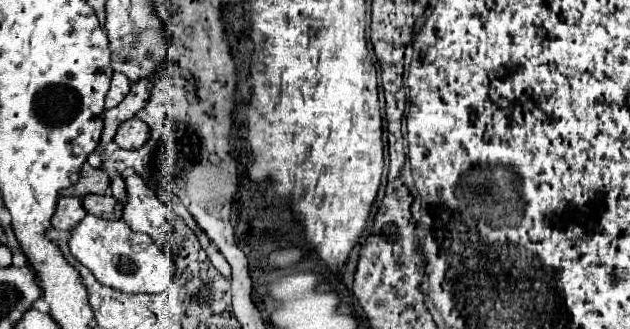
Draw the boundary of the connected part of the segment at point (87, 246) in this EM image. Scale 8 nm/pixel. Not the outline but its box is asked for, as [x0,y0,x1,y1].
[69,215,175,293]

